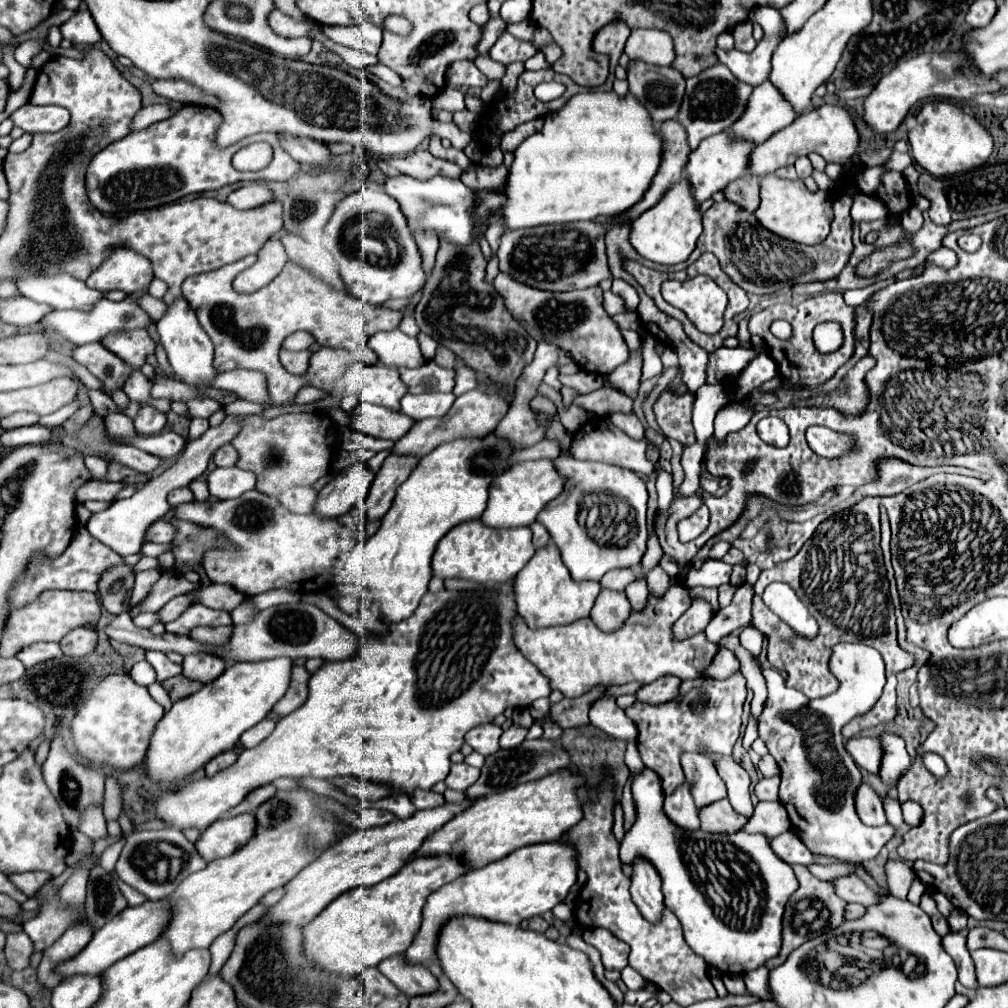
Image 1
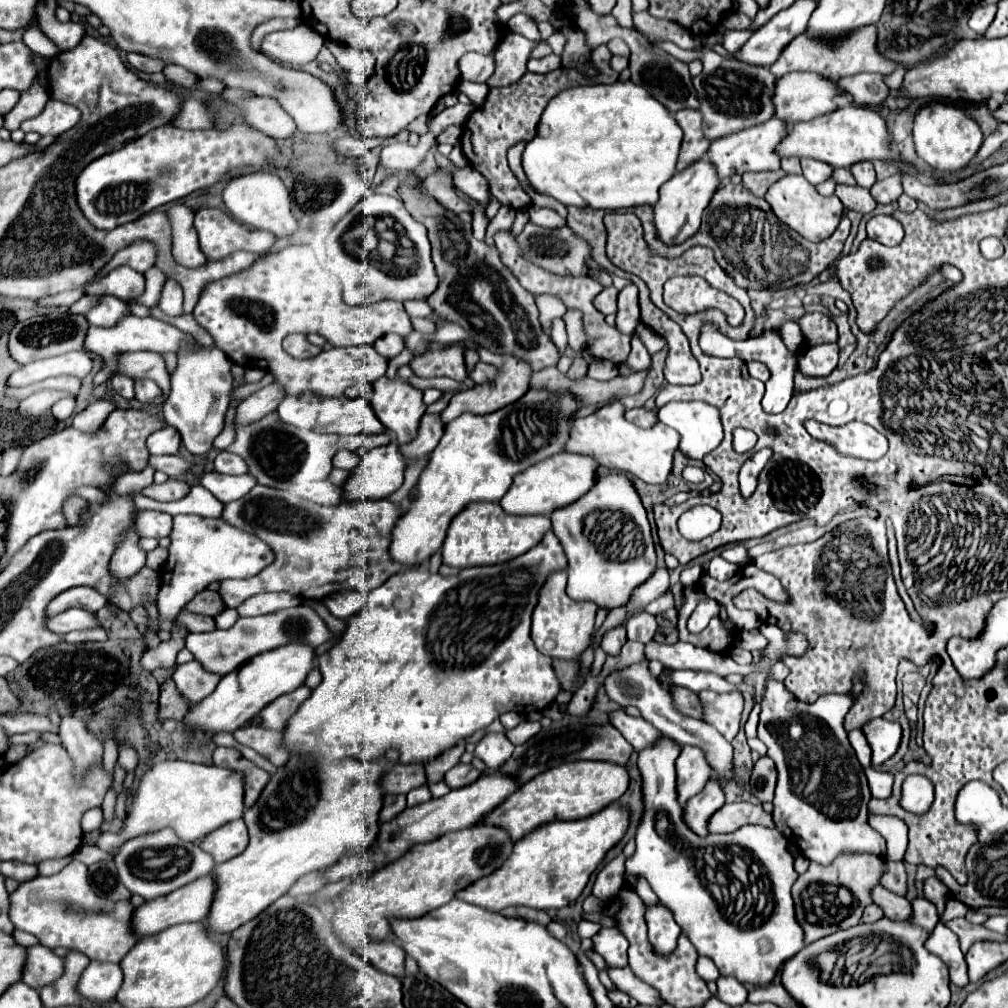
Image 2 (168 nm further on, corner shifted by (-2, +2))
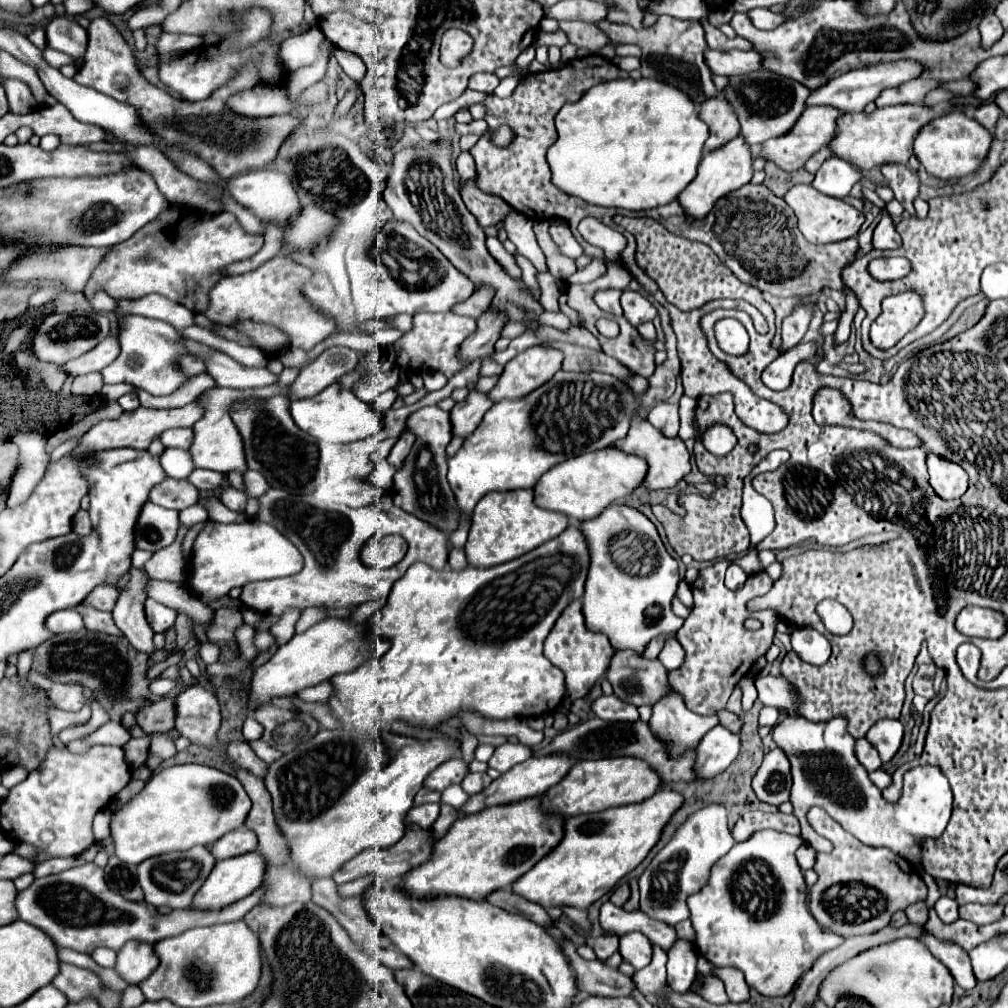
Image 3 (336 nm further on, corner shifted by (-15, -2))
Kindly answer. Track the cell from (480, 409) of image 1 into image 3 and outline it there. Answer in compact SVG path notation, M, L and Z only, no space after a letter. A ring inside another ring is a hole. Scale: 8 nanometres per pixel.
M533 346L509 360L499 376L499 384L487 394L493 402L519 400L541 388L561 368L563 354L553 348Z

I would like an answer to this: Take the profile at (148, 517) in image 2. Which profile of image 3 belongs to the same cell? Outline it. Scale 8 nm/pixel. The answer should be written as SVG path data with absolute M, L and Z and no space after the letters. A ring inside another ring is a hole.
M147 502L141 510L135 534L135 548L157 552L175 542L179 530L179 512Z

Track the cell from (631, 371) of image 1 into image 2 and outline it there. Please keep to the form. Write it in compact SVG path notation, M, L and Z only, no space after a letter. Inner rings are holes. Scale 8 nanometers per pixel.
M636 336L632 338L632 352L630 352L626 364L634 370L646 370L650 366L650 354Z

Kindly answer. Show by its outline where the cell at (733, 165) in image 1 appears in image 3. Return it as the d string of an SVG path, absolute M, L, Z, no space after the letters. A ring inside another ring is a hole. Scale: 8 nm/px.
M811 106L805 108L803 114L799 116L799 120L795 122L795 126L777 138L771 138L767 142L763 142L759 148L753 148L753 160L761 158L765 162L773 162L775 166L779 166L785 172L793 172L803 168L803 164L807 162L807 158L817 152L819 148L823 148L835 134L835 120L839 116L839 110L831 110L829 106Z

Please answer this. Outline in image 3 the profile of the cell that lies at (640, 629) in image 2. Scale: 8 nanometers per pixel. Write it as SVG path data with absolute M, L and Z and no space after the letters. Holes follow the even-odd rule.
M671 636L671 638L665 640L665 646L663 646L661 654L659 654L659 660L663 662L663 666L665 666L667 670L679 668L679 666L683 664L683 648L681 648L681 644L677 642L675 636Z

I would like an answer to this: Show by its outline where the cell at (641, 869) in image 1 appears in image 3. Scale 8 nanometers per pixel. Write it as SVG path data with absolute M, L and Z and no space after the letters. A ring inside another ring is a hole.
M677 938L667 950L667 982L677 992L687 992L697 974L697 950L689 940Z

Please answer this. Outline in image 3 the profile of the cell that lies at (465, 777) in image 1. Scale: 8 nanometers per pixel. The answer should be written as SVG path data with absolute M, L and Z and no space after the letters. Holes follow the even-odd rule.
M469 772L469 774L465 776L465 780L461 782L461 786L463 786L463 790L465 790L467 794L477 794L477 792L483 790L489 782L491 782L491 778L489 778L487 774L473 774L473 772Z

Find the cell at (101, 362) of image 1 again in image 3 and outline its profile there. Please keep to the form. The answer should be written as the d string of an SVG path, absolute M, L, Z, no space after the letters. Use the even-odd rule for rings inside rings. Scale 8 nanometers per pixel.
M181 356L181 358L177 360L177 366L179 366L179 370L181 370L183 374L189 374L189 376L195 376L195 374L205 372L205 370L203 370L203 362L199 362L197 358L189 358L189 356Z

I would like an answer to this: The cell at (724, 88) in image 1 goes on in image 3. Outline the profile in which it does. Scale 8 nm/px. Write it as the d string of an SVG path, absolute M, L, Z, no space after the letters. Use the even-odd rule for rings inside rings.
M759 70L755 74L729 76L729 84L721 94L731 104L741 122L739 136L743 136L749 146L759 146L767 138L783 136L787 130L791 130L799 114L805 110L805 98L809 94L809 88L771 70Z

